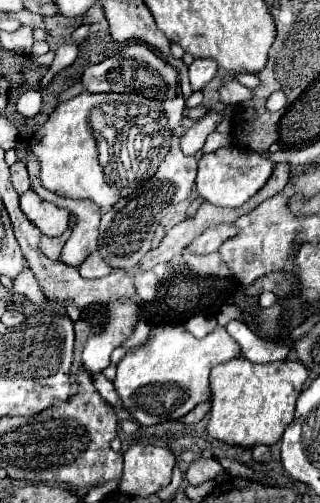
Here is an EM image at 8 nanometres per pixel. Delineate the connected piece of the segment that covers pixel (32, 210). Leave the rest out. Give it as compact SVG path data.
M32 189L20 195L20 209L48 237L60 237L68 229L70 213L66 209L58 209L50 201L40 199Z

